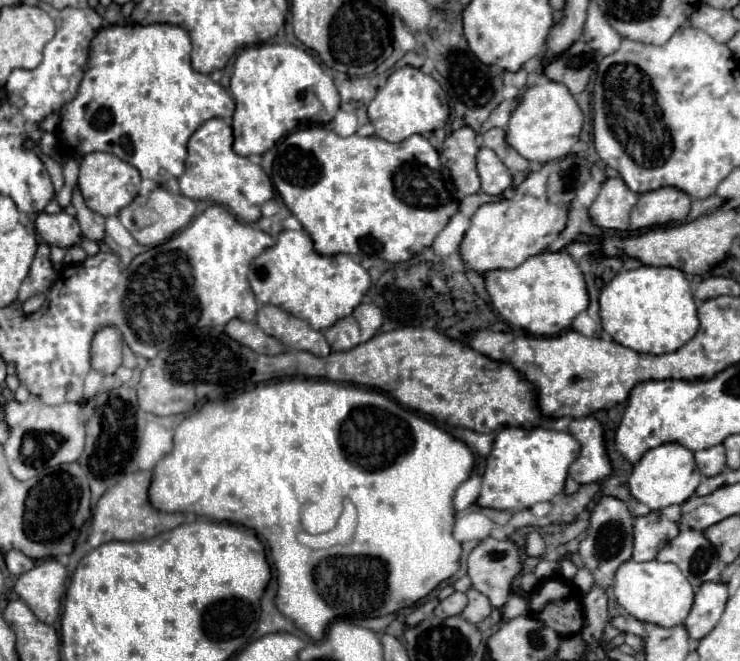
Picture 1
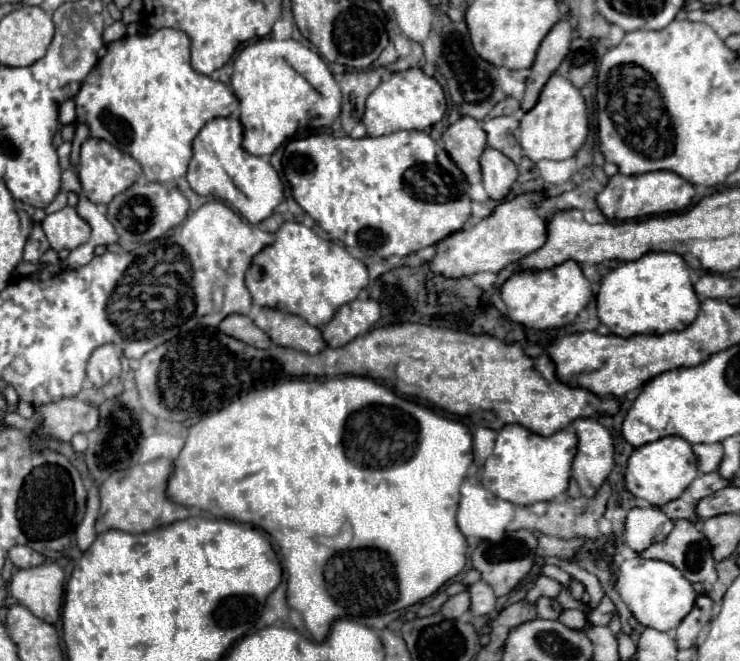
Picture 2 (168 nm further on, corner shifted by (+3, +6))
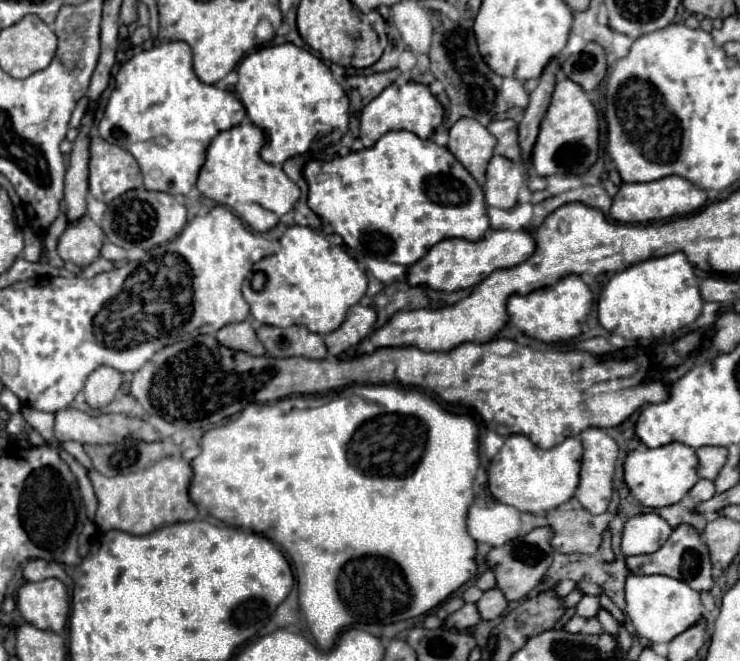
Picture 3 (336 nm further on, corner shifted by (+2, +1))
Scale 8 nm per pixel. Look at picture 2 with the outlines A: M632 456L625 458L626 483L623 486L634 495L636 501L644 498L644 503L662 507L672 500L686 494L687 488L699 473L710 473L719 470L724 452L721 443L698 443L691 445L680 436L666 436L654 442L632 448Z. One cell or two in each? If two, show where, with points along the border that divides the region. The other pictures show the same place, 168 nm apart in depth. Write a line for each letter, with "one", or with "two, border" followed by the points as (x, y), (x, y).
A: two, border (692, 445), (691, 448), (696, 458), (696, 469), (699, 472)

